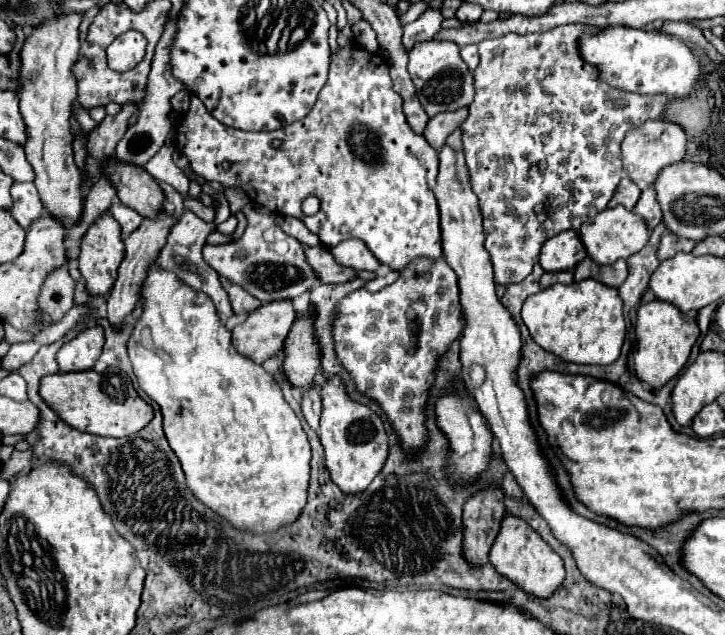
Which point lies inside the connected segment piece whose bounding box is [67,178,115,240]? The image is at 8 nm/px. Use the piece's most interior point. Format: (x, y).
(99, 196)

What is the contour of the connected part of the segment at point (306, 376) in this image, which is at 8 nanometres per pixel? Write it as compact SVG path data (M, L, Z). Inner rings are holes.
M309 304L307 310L295 318L283 346L285 376L301 394L309 392L315 386L317 376L323 374L321 346L313 328L315 318L317 310L313 304Z

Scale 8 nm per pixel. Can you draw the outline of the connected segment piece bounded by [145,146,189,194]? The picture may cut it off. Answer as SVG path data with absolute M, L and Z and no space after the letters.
M163 146L163 148L159 150L159 154L145 166L145 170L147 170L155 180L167 182L167 184L171 184L173 188L177 188L181 194L187 194L189 180L187 180L187 176L173 164L171 154L173 154L173 148Z

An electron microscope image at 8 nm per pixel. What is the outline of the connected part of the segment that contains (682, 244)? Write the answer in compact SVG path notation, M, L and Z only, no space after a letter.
M667 232L663 238L661 238L661 244L659 244L659 260L667 260L671 256L675 256L679 250L683 252L691 252L695 248L695 242L693 240L687 240L687 238L679 238L677 234L671 234Z

